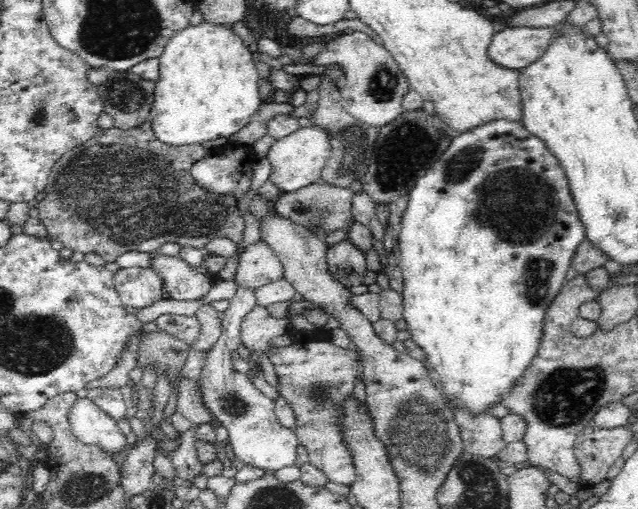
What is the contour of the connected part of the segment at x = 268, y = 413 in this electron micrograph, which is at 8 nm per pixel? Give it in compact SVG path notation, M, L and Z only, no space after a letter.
M237 288L235 295L230 299L229 307L224 311L224 318L221 319L221 335L208 349L199 377L195 378L199 379L201 385L202 405L217 417L217 421L223 423L223 427L227 427L232 456L239 458L245 465L277 472L295 466L297 447L300 445L296 431L280 425L275 414L274 401L255 388L247 374L233 369L231 361L231 353L235 353L235 349L242 344L242 318L257 305L256 297L256 290L253 288Z

